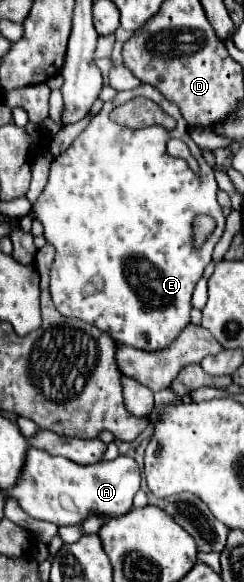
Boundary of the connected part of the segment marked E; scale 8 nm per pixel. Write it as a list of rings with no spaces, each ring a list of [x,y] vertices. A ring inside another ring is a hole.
[[[142,83],[136,91],[120,91],[112,101],[106,101],[102,111],[76,137],[76,141],[52,161],[50,177],[44,193],[32,205],[36,217],[44,225],[44,237],[56,247],[56,259],[50,273],[50,291],[56,309],[66,317],[92,323],[110,333],[118,343],[158,351],[168,347],[178,333],[190,323],[192,291],[212,261],[212,251],[224,231],[224,213],[216,201],[216,179],[212,167],[202,159],[200,147],[190,139],[184,117],[178,107],[166,101],[152,85]],[[132,97],[152,99],[166,115],[176,119],[176,131],[166,131],[162,125],[148,129],[128,129],[112,123],[108,113]],[[170,139],[182,139],[192,157],[200,165],[200,177],[184,159],[172,157],[166,151]],[[198,213],[216,219],[216,229],[204,247],[192,249],[192,221]]]

